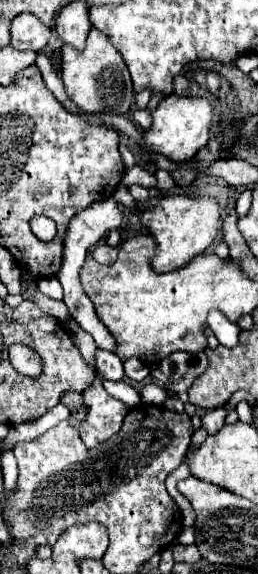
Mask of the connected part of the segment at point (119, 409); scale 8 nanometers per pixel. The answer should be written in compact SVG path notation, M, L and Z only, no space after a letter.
M96 379L92 387L84 391L86 421L80 423L80 439L86 447L96 447L116 435L128 413L128 407L106 393L102 381Z

